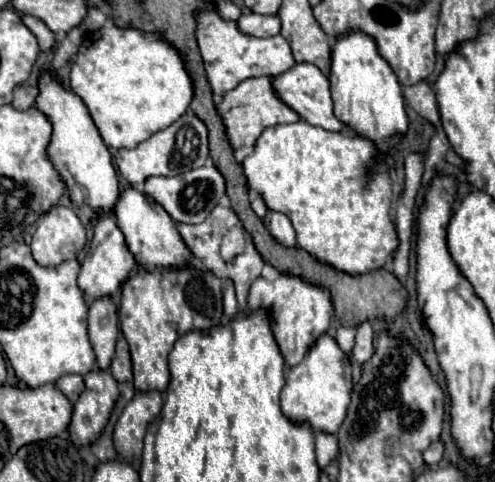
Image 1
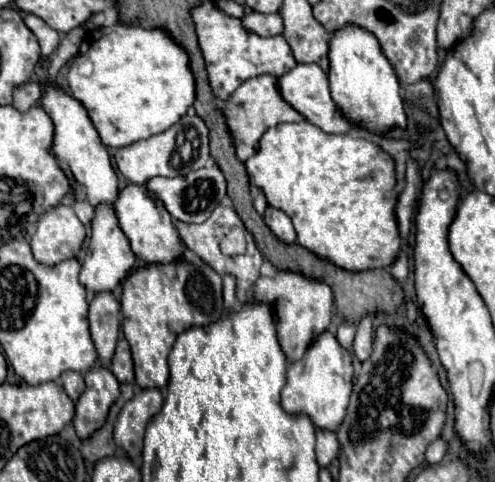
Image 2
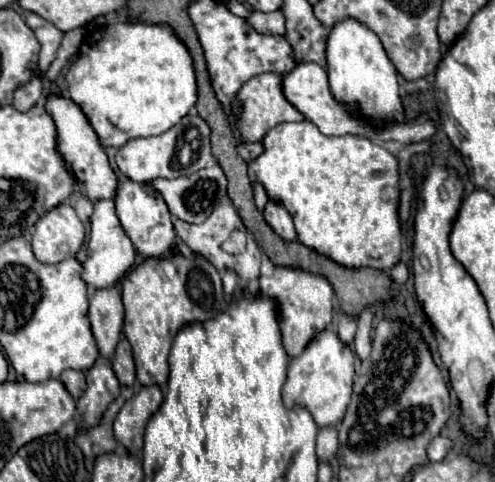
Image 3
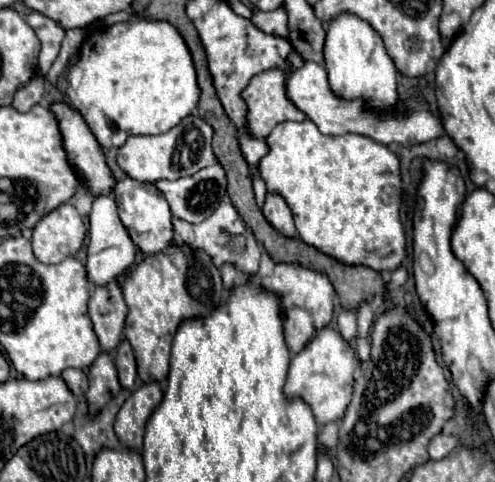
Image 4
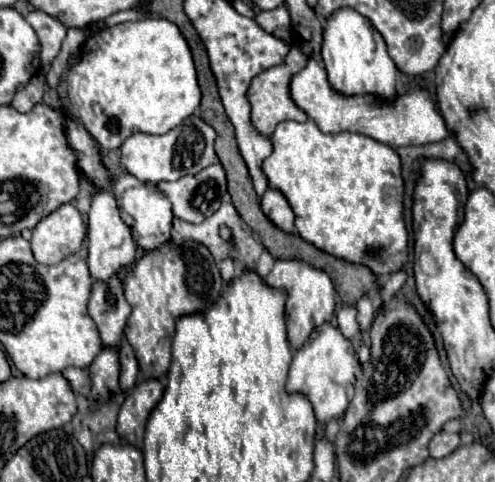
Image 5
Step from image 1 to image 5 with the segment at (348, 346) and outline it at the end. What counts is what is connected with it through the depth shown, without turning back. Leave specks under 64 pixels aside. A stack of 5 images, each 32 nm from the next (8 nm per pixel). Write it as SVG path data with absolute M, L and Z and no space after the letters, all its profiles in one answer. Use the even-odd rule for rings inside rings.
M356 304L342 306L340 312L336 314L336 318L338 318L338 328L344 332L344 336L352 338L360 332L360 326L358 326L358 320L356 320Z

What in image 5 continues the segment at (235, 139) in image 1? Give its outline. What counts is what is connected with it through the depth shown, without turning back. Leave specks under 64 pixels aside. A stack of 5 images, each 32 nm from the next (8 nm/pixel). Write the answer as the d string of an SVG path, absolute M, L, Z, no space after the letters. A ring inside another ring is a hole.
M292 44L290 46L290 52L286 56L286 62L284 64L278 64L278 66L272 66L268 70L264 70L262 74L258 74L252 84L250 84L250 90L248 90L248 100L252 104L252 124L256 126L256 130L264 136L272 136L274 128L284 122L284 120L296 120L296 122L306 122L308 116L304 110L300 110L292 96L290 96L290 80L296 72L300 72L308 62L308 56L296 46Z

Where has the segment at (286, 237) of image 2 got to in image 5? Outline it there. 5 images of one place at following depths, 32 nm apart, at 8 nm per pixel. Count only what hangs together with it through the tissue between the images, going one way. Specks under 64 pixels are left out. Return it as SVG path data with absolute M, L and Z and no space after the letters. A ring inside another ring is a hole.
M268 188L262 196L264 214L284 232L294 232L294 212L280 190Z

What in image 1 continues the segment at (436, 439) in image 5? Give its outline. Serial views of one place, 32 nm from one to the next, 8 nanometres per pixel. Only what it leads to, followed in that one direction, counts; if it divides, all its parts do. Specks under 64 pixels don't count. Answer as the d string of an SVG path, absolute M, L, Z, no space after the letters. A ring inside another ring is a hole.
M434 442L434 444L430 444L430 446L426 448L426 452L424 452L424 462L426 462L428 466L438 464L438 462L442 460L442 454L444 454L444 444L442 444L442 442Z

